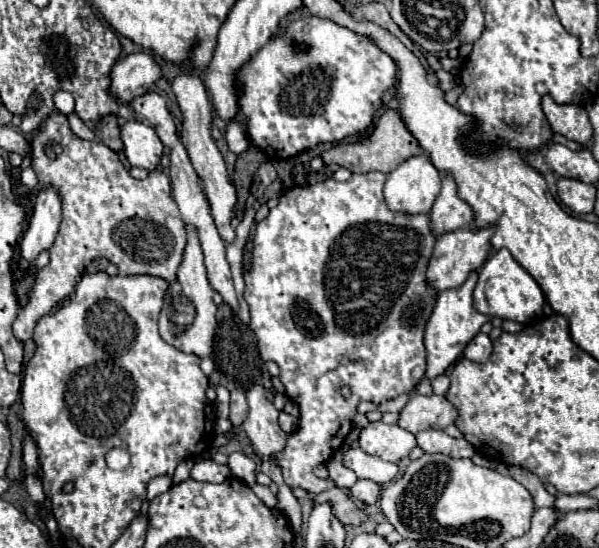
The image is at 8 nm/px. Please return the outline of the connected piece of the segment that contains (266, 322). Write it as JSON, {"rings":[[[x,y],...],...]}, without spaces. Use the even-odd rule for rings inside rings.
{"rings":[[[373,171],[373,173],[365,173],[365,175],[353,175],[345,183],[339,183],[333,177],[329,177],[329,179],[321,181],[321,183],[315,183],[315,185],[291,187],[291,189],[287,189],[279,197],[277,207],[273,207],[269,211],[269,215],[261,223],[257,223],[257,229],[255,229],[253,263],[251,263],[251,271],[245,273],[245,283],[247,283],[245,301],[249,303],[249,309],[251,309],[251,329],[257,335],[257,347],[259,347],[259,353],[261,353],[263,361],[275,361],[279,365],[279,369],[281,369],[279,379],[285,385],[285,393],[299,407],[299,427],[297,427],[297,431],[293,435],[287,437],[285,449],[275,457],[275,461],[279,463],[279,467],[283,471],[283,479],[285,479],[285,483],[289,487],[301,487],[301,489],[311,491],[311,493],[321,493],[321,491],[333,487],[335,483],[329,483],[329,479],[315,477],[313,469],[317,465],[321,465],[321,463],[327,463],[333,457],[333,453],[343,445],[345,437],[351,431],[351,419],[357,415],[357,405],[361,401],[383,403],[383,401],[393,399],[393,397],[397,397],[401,393],[411,393],[417,387],[417,383],[425,377],[427,351],[425,351],[425,345],[423,345],[423,335],[425,335],[427,319],[431,317],[433,305],[437,301],[437,291],[429,285],[429,281],[425,277],[425,271],[427,271],[427,263],[429,263],[433,247],[435,247],[435,235],[431,231],[429,215],[409,215],[409,213],[391,211],[387,207],[385,197],[383,197],[385,181],[387,181],[385,173]],[[297,303],[305,305],[311,311],[315,311],[315,315],[319,319],[319,325],[321,325],[321,333],[309,335],[303,327],[297,325],[297,319],[295,319]],[[343,385],[349,387],[349,391],[351,391],[349,397],[343,397],[339,393],[339,389]]]}

